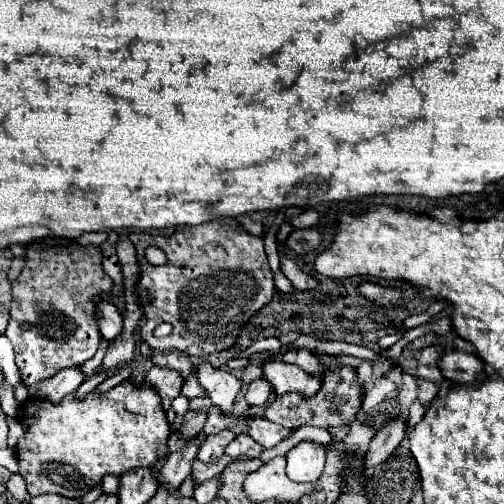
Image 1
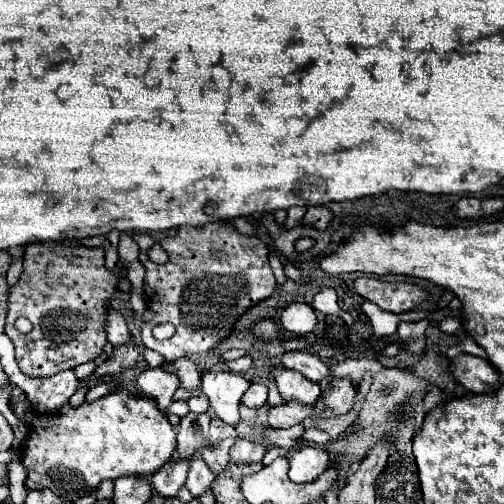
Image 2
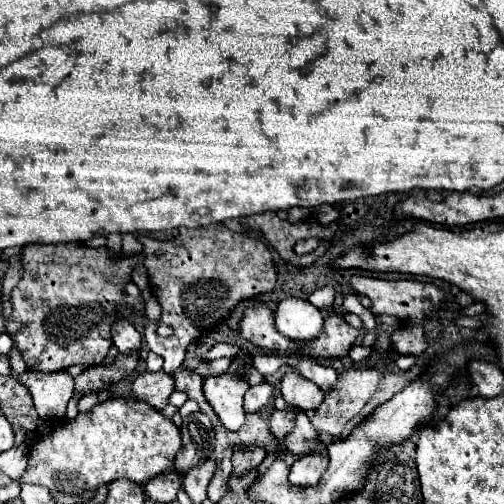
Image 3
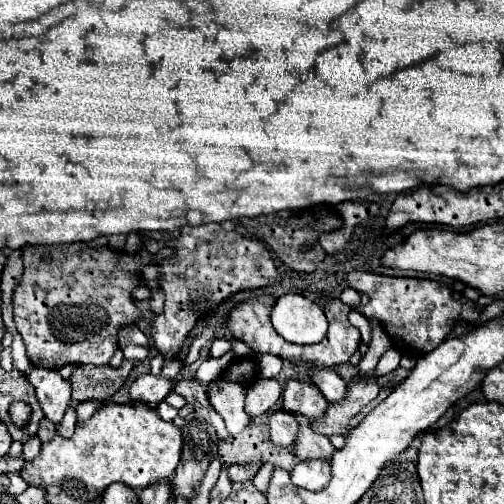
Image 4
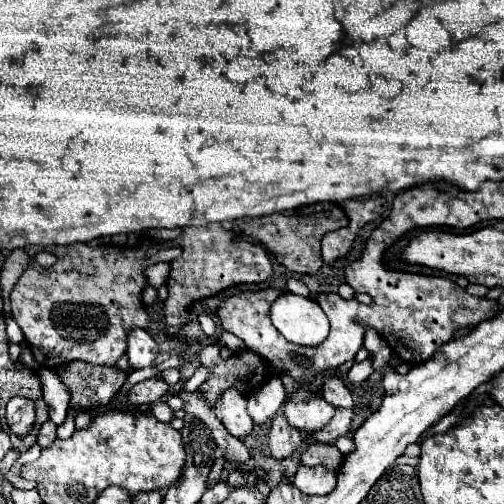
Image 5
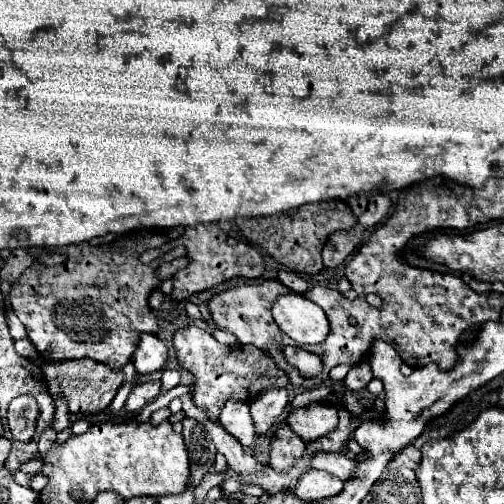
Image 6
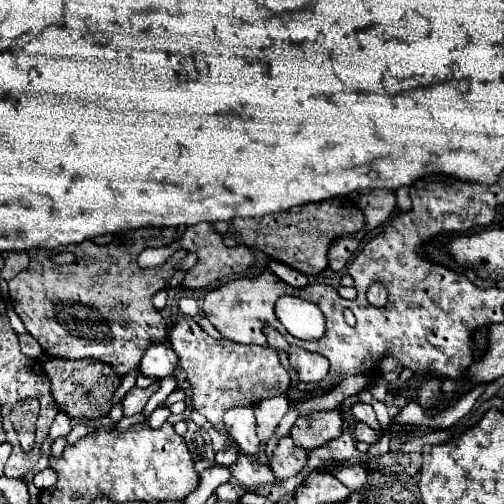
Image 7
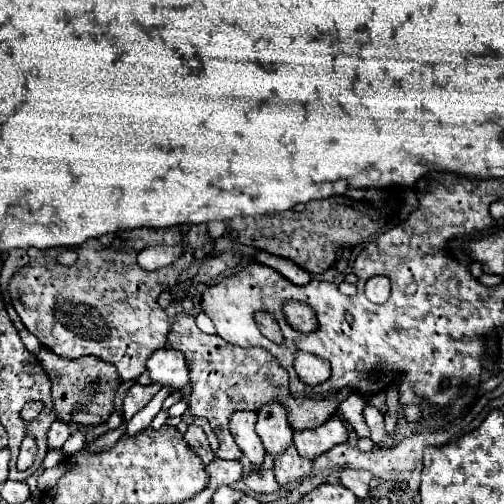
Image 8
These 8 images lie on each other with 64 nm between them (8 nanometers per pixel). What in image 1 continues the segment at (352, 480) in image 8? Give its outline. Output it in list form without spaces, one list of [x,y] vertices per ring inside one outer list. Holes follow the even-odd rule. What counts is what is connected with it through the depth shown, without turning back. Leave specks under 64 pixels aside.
[[[254,416],[250,422],[246,422],[246,432],[260,442],[264,448],[274,448],[276,444],[280,444],[284,438],[292,436],[294,430],[276,426],[272,422],[268,422],[264,416]]]

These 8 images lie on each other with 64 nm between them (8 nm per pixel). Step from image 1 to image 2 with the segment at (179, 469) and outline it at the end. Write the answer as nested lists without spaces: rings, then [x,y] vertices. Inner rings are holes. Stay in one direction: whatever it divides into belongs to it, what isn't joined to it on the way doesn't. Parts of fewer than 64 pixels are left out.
[[[170,460],[170,464],[164,464],[164,468],[160,468],[152,478],[152,490],[158,496],[166,496],[166,498],[174,498],[178,494],[178,490],[184,486],[186,482],[186,474],[188,474],[190,462],[188,460]]]

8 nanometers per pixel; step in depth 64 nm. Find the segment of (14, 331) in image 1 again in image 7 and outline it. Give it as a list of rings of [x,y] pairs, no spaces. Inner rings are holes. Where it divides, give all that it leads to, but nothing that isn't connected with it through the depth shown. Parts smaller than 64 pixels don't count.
[[[150,228],[150,238],[138,234],[118,238],[110,246],[96,246],[94,250],[84,246],[84,256],[78,256],[74,264],[54,264],[50,250],[30,250],[30,264],[18,276],[8,282],[10,298],[16,314],[24,322],[26,330],[40,342],[42,350],[54,358],[96,358],[114,368],[116,374],[126,376],[140,368],[140,356],[148,344],[162,344],[168,326],[154,308],[152,296],[162,288],[168,288],[170,278],[178,270],[176,262],[168,262],[158,268],[140,268],[136,256],[144,248],[144,240],[150,246],[166,246],[176,240],[176,228]]]

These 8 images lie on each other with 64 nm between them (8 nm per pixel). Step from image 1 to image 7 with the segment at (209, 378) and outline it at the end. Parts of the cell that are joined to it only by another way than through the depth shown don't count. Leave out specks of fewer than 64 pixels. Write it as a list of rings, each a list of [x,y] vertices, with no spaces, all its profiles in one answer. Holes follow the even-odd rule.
[[[230,408],[224,414],[224,422],[226,422],[226,430],[230,432],[230,436],[236,440],[238,448],[242,450],[242,454],[256,458],[260,452],[260,440],[256,438],[256,428],[254,428],[254,412],[252,408]]]

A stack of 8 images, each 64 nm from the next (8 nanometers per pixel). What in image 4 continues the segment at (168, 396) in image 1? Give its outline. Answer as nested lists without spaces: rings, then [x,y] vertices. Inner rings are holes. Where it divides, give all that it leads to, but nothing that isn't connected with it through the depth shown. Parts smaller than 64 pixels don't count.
[[[142,374],[134,380],[130,386],[130,400],[134,402],[148,403],[150,406],[157,406],[172,390],[172,380],[166,380],[164,376],[154,374]]]

